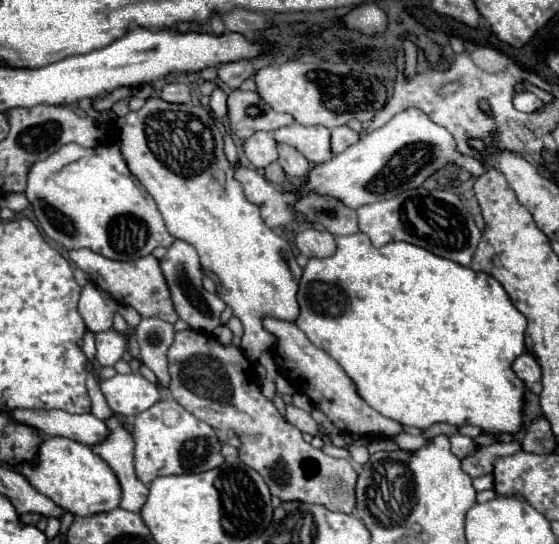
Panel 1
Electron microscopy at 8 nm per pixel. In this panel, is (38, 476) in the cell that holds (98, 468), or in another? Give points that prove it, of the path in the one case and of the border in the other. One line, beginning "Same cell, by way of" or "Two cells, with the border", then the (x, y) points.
Same cell, by way of (88, 476), (68, 466), (39, 473)

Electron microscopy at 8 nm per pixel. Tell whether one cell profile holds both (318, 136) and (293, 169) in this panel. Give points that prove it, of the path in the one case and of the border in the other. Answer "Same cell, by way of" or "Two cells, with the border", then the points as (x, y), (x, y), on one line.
Two cells, with the border (277, 144), (287, 143), (288, 145), (295, 147), (302, 155), (304, 155), (304, 157), (306, 157), (306, 159), (308, 159), (308, 161), (312, 165)

